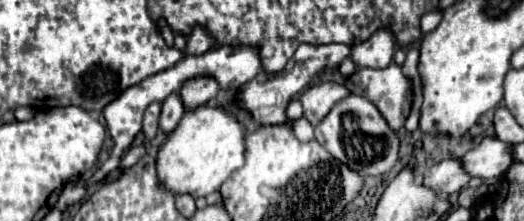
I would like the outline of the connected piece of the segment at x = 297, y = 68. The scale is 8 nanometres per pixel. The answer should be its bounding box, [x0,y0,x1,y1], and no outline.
[238,44,350,140]

